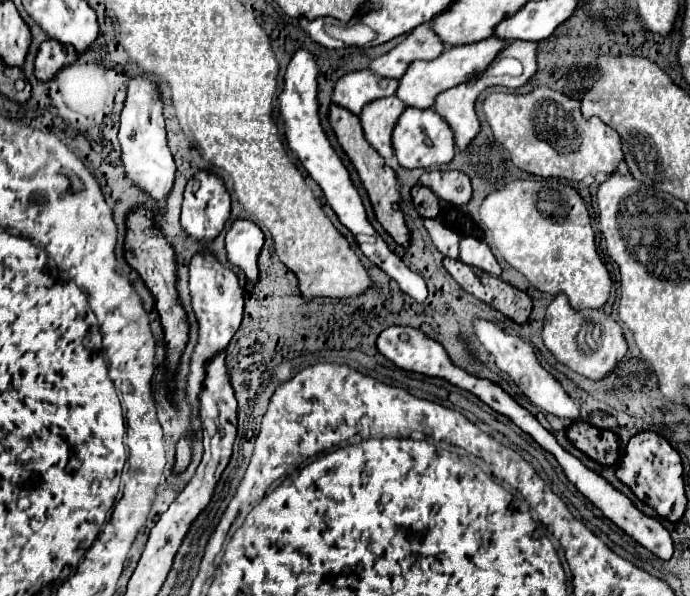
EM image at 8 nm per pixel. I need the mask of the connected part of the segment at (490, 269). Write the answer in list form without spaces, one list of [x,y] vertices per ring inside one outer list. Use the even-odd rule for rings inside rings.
[[[464,237],[460,241],[460,261],[468,263],[472,267],[478,267],[494,277],[500,277],[500,265],[496,257],[492,255],[490,247],[474,237]]]

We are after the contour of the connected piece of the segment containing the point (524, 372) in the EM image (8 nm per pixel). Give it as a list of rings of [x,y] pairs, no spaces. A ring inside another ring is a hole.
[[[482,319],[474,321],[474,331],[478,333],[478,341],[484,345],[484,349],[494,355],[494,365],[508,373],[510,379],[518,385],[518,389],[538,407],[542,407],[546,413],[564,419],[564,421],[578,421],[580,419],[580,411],[576,407],[576,403],[568,397],[568,393],[562,389],[562,385],[540,365],[540,361],[536,359],[534,347],[530,343],[524,343],[520,337],[516,335],[508,335],[502,329],[498,329],[494,323],[486,323]]]

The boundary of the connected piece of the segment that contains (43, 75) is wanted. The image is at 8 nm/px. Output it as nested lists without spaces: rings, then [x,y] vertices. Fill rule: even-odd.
[[[46,39],[36,55],[34,73],[38,81],[50,81],[62,67],[76,61],[76,51],[72,45],[62,45],[56,39]]]

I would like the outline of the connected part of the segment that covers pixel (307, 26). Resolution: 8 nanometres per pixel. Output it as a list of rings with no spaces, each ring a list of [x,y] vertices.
[[[300,19],[300,25],[302,25],[304,31],[312,37],[312,41],[328,47],[328,35],[326,35],[326,31],[324,31],[326,21],[314,21],[314,23],[312,23],[312,21],[306,21],[306,19]]]

